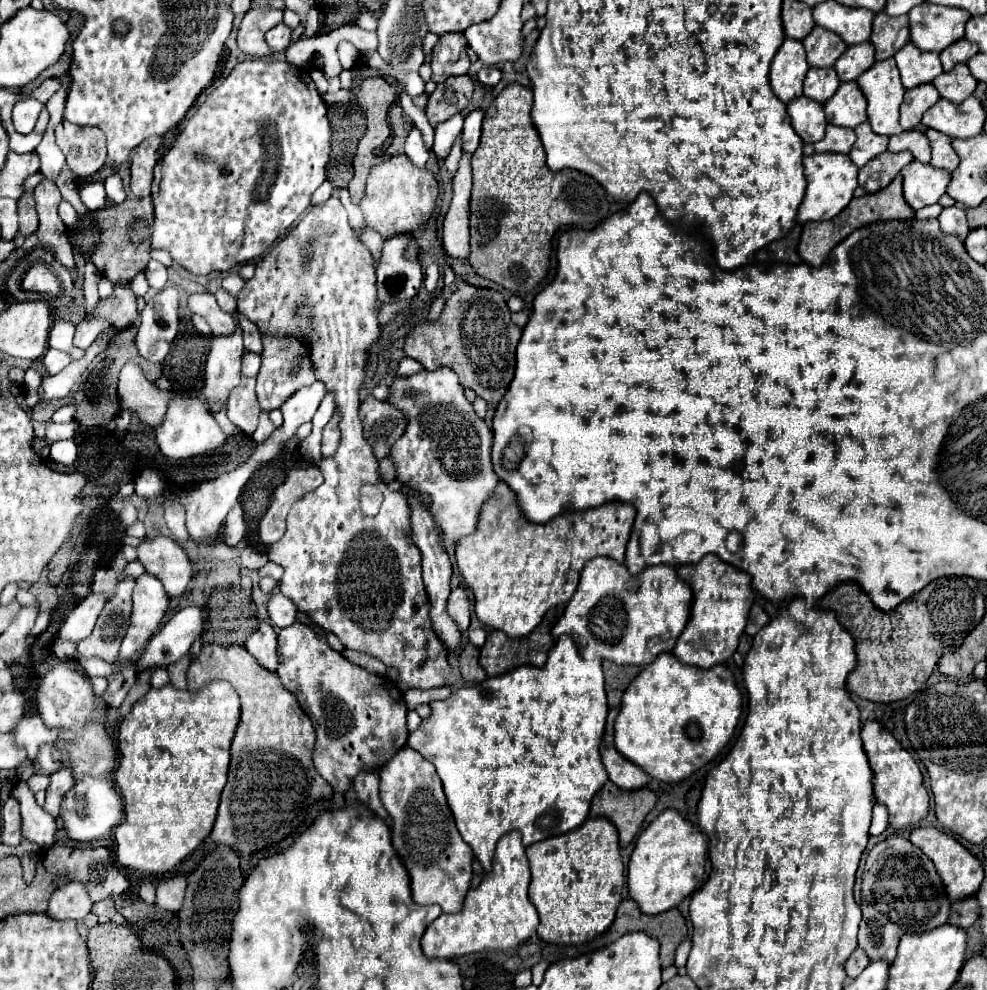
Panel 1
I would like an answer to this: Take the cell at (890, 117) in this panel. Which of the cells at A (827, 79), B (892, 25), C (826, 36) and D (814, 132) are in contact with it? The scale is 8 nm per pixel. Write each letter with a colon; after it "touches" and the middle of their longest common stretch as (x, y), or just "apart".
A: apart
B: touches (885, 58)
C: apart
D: apart

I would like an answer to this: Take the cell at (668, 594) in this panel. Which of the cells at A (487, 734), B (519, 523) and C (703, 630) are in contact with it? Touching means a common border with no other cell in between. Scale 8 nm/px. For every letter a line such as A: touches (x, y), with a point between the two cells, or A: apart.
A: touches (576, 648)
B: touches (585, 565)
C: touches (690, 606)

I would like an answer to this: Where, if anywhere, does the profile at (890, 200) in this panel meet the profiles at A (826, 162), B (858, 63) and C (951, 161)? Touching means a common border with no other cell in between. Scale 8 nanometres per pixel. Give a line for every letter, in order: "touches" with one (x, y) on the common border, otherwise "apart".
A: touches (831, 217)
B: apart
C: apart

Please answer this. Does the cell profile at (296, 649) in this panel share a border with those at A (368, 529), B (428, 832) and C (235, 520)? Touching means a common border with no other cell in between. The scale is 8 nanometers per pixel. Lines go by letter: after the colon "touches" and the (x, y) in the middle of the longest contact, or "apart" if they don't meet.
A: touches (396, 684)
B: touches (392, 756)
C: apart

